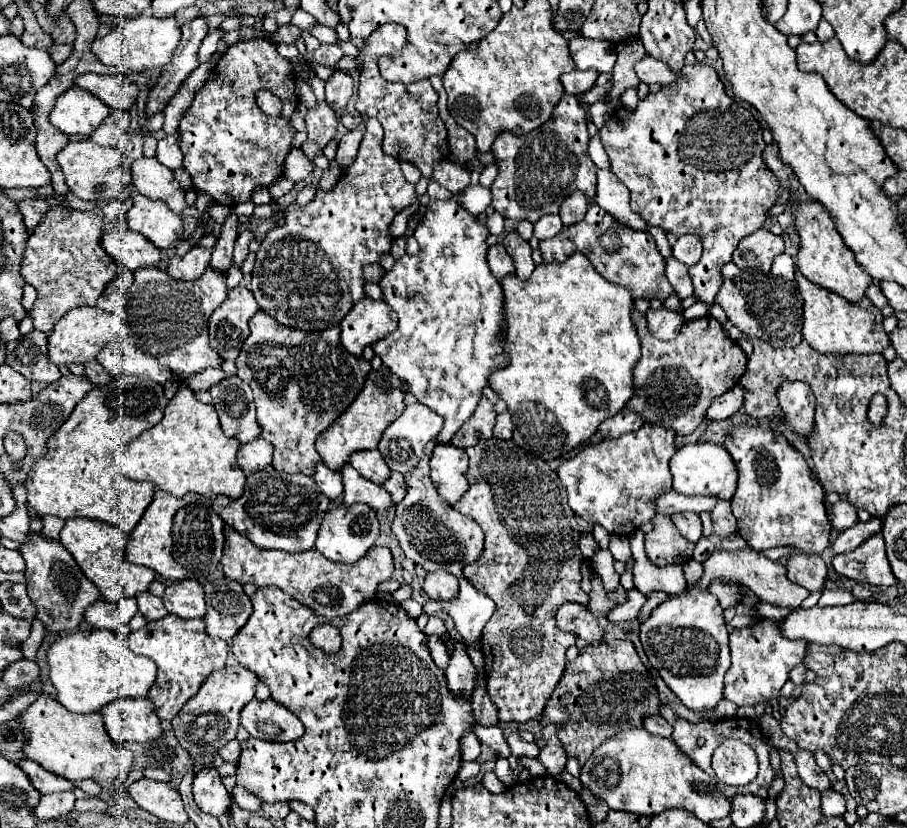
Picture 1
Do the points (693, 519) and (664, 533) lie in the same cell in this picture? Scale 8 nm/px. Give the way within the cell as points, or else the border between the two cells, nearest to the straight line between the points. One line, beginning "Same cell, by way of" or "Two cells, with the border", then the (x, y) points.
Two cells, with the border (671, 517), (671, 519), (675, 522), (676, 528), (679, 530), (679, 533), (684, 538), (686, 538), (686, 540), (696, 543)

